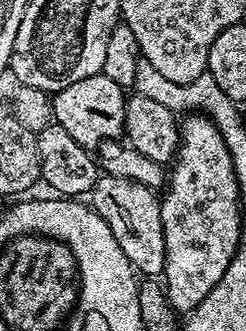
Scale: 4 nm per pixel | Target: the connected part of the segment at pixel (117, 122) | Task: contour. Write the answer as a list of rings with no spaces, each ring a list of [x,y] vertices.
[[[101,74],[80,78],[53,97],[54,120],[87,150],[97,149],[100,142],[117,140],[126,131],[127,93],[112,78]]]

